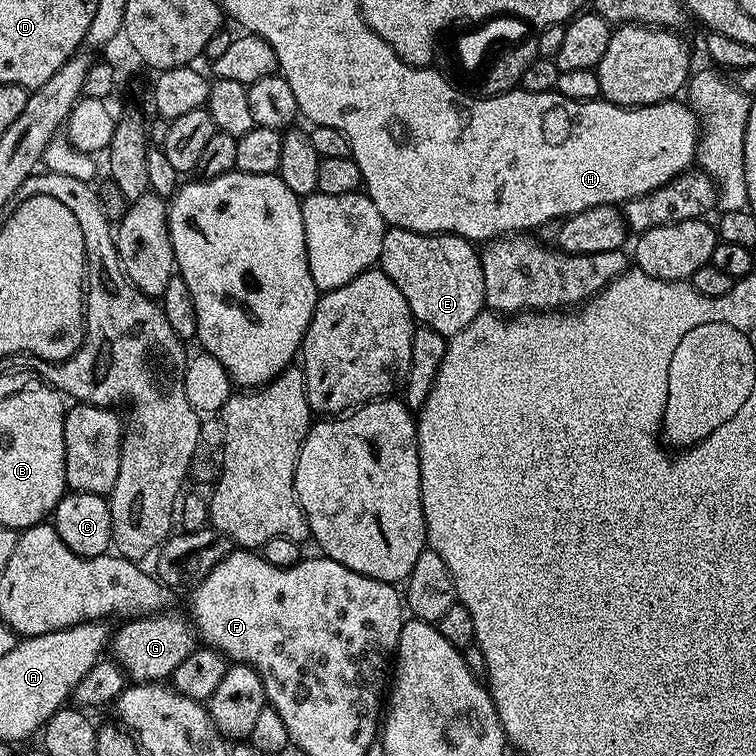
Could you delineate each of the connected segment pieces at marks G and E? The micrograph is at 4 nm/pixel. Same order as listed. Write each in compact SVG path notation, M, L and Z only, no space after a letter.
M169 610L159 614L137 616L129 619L120 629L115 629L110 640L110 652L117 663L120 663L127 675L136 682L164 682L171 677L172 671L183 662L197 647L198 636L193 625L188 624L180 616L175 616Z
M389 227L382 238L378 267L388 275L390 282L394 282L394 286L398 286L398 290L402 290L402 298L406 298L410 306L413 321L417 325L438 330L438 334L447 338L470 326L476 315L486 308L480 252L472 248L475 248L473 241L463 240L460 236Z

